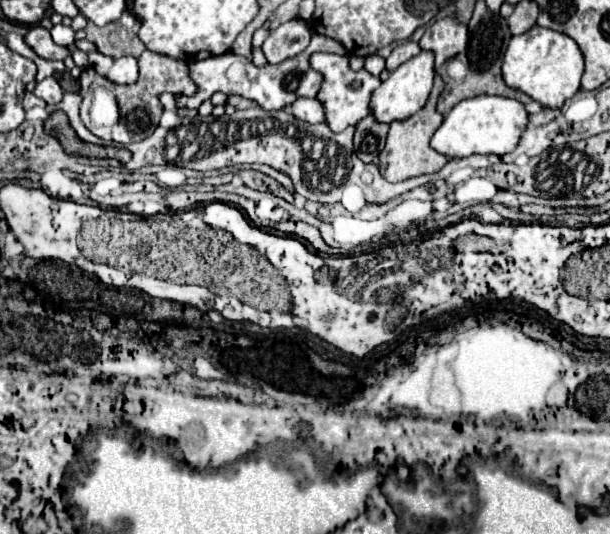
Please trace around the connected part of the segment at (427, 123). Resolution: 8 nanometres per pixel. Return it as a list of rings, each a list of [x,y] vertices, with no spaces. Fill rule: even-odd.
[[[437,74],[427,104],[417,114],[413,114],[411,118],[407,118],[403,124],[391,124],[389,134],[387,134],[387,144],[385,144],[385,148],[383,148],[381,156],[379,156],[379,170],[381,170],[381,174],[383,174],[383,178],[387,182],[401,182],[401,180],[407,180],[411,176],[433,174],[433,172],[439,172],[447,164],[447,158],[443,154],[435,152],[431,148],[431,144],[429,144],[431,138],[433,138],[433,134],[435,134],[435,130],[443,122],[443,116],[435,110],[437,98],[443,92],[443,88],[445,88],[445,82]]]

